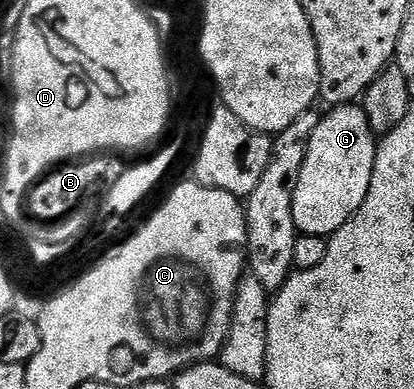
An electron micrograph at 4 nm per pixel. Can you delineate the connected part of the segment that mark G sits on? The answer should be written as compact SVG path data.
M345 103L342 107L331 107L328 115L320 118L317 129L309 141L309 149L305 153L305 165L301 165L301 177L297 177L297 185L293 189L293 221L296 232L300 235L321 235L329 237L345 221L349 221L361 209L361 201L365 201L365 193L369 193L369 185L373 181L373 165L377 136L371 130L369 117L362 106Z

